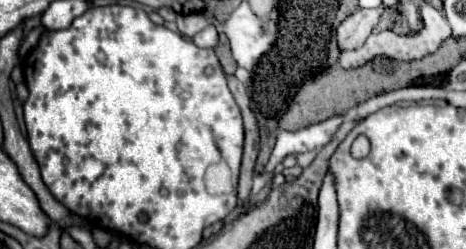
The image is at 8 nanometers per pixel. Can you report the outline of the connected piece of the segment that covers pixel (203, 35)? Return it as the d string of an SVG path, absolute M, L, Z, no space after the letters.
M207 17L207 19L209 19L209 27L203 29L203 31L199 31L197 35L193 35L193 43L197 47L211 47L213 49L217 45L219 35L217 35L217 29L213 27L213 23L211 23L211 17Z

